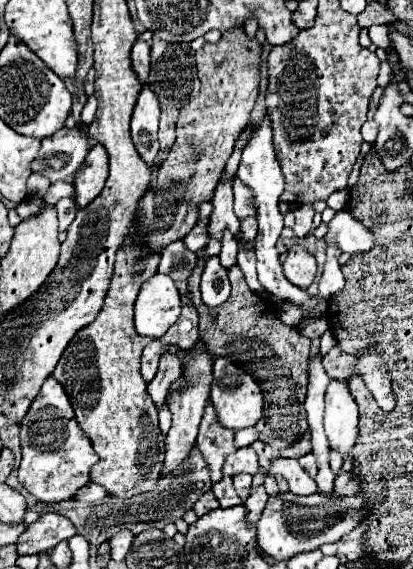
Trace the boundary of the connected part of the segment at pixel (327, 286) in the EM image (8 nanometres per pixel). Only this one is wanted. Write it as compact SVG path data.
M329 246L325 254L327 254L327 260L325 260L325 266L321 272L321 280L319 280L319 294L317 294L319 298L331 298L345 284L339 262L337 262L341 250L335 246Z

